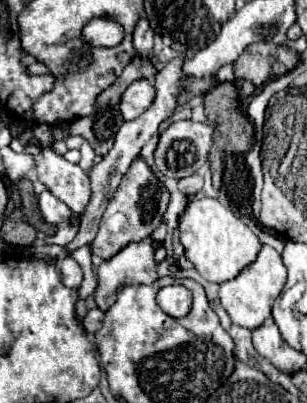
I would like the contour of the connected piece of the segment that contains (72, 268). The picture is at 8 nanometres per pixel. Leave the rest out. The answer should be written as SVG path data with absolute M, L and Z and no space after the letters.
M66 256L60 262L60 278L62 278L62 284L68 288L78 288L82 284L82 268L72 256Z

